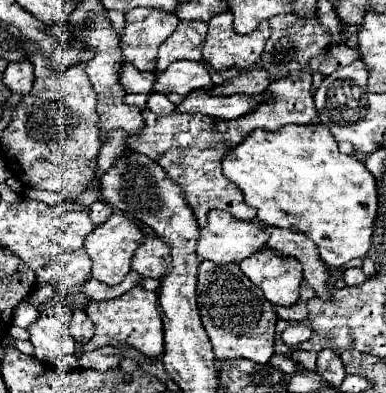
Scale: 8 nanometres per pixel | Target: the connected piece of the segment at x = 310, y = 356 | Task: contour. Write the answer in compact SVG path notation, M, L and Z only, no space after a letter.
M304 350L292 354L294 360L300 360L300 364L304 364L306 368L312 368L312 370L316 370L316 356L318 356L316 352L304 352Z

